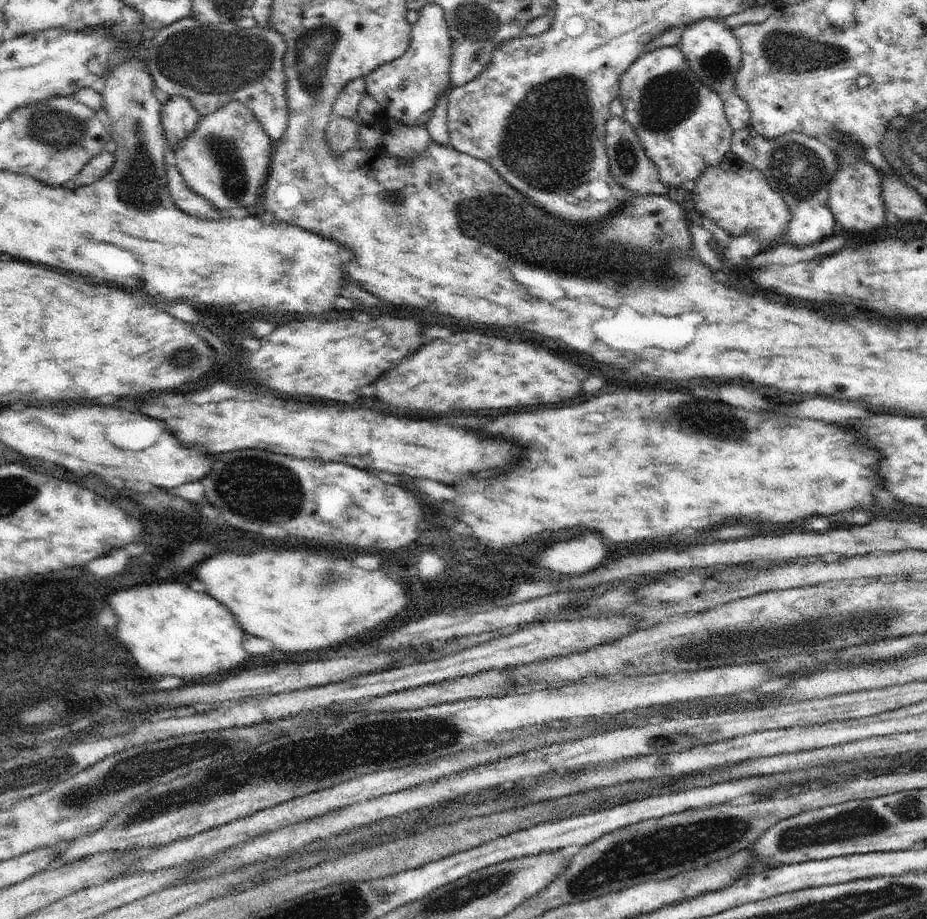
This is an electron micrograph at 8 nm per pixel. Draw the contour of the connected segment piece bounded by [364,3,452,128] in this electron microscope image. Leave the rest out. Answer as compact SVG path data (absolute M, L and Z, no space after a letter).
M429 4L419 11L420 18L412 25L412 38L408 50L364 77L367 94L380 106L380 120L377 122L404 122L408 128L426 124L440 96L451 86L449 66L452 60L452 37L444 22L444 10L437 4Z

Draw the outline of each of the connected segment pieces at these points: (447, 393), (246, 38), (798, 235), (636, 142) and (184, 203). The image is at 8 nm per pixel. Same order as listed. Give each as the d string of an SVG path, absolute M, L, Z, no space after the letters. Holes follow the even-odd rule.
M462 332L454 334L446 340L434 340L432 344L420 346L418 352L404 358L394 370L384 372L382 378L374 382L376 398L394 404L398 408L414 408L416 412L452 412L452 410L480 410L480 408L516 408L516 406L546 406L546 404L560 404L568 398L580 394L582 380L588 378L578 364L564 356L556 356L550 350L536 348L530 342L512 342L498 336L486 336L480 332ZM464 360L464 382L460 382L460 366Z
M192 16L183 18L170 26L157 30L155 36L146 44L148 50L147 66L152 73L156 86L164 92L166 98L184 96L206 116L232 100L238 100L254 112L256 120L270 136L273 144L280 140L288 124L288 96L286 96L286 74L284 74L284 56L286 44L284 38L269 27L256 26L251 29L239 29L236 24L202 24Z
M730 94L724 97L724 101L726 116L734 130L731 155L757 168L764 175L768 186L782 197L792 214L782 242L804 248L830 238L834 230L839 228L827 202L830 180L840 170L836 152L827 142L798 132L788 132L778 138L764 138L749 125L750 108L746 100Z
M620 116L611 117L606 123L605 139L607 144L607 154L610 162L610 172L616 182L621 183L628 192L636 195L664 195L668 192L668 186L660 180L658 168L653 164L644 150L640 136L636 134L632 126Z
M167 159L166 163L166 172L168 174L168 188L171 194L174 204L192 214L192 216L200 216L202 220L206 218L212 218L212 220L220 220L222 218L222 212L214 208L214 204L208 204L200 194L194 192L182 178L182 174L178 172L178 169L175 167L174 163Z

